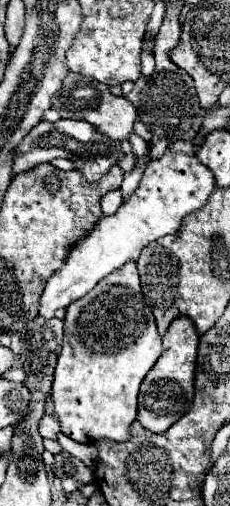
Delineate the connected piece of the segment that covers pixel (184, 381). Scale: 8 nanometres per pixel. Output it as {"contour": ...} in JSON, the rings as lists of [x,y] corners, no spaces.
{"contour":[[[177,317],[163,335],[163,349],[165,349],[163,355],[157,359],[157,363],[141,383],[139,413],[137,413],[139,425],[143,425],[153,433],[163,433],[189,411],[193,401],[197,345],[199,345],[199,335],[193,321],[189,317]]]}

